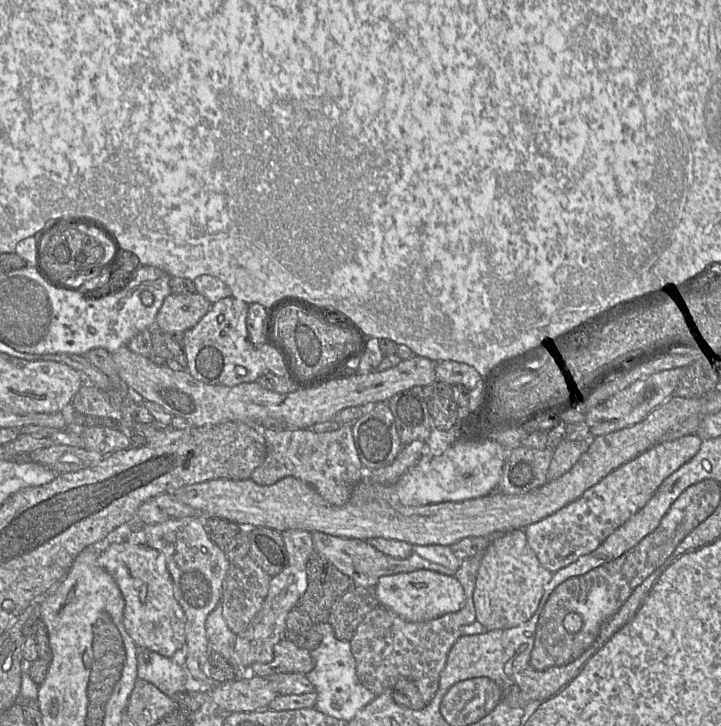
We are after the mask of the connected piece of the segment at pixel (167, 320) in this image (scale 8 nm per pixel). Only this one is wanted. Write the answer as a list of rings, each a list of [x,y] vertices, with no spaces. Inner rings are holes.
[[[199,293],[170,294],[158,314],[157,325],[163,332],[182,332],[195,327],[208,313],[212,304]]]

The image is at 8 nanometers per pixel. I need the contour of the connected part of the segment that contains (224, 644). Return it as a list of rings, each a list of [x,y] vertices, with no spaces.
[[[221,600],[215,609],[207,616],[206,634],[210,651],[216,651],[227,659],[236,670],[237,677],[243,677],[249,670],[238,664],[238,655],[235,653],[236,634],[227,626],[222,616]]]

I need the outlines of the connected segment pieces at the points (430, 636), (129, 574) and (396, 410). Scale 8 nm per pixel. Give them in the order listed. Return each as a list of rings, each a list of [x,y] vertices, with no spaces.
[[[484,551],[461,560],[461,565],[455,572],[466,598],[464,607],[459,611],[426,622],[409,622],[389,608],[378,605],[364,617],[350,640],[357,676],[363,686],[376,696],[386,690],[397,690],[411,704],[414,704],[415,697],[419,695],[422,700],[421,710],[431,702],[438,690],[440,674],[448,653],[461,636],[461,627],[476,621],[473,592],[483,556]]]
[[[143,541],[112,543],[99,556],[98,565],[115,580],[124,602],[123,625],[136,646],[171,658],[186,641],[185,615],[173,595],[173,586],[164,555]]]
[[[406,390],[394,395],[387,404],[395,419],[402,447],[429,438],[433,418],[429,413],[426,400],[411,390]]]

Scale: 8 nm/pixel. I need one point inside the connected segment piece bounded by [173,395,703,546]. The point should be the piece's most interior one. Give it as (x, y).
(290, 503)

